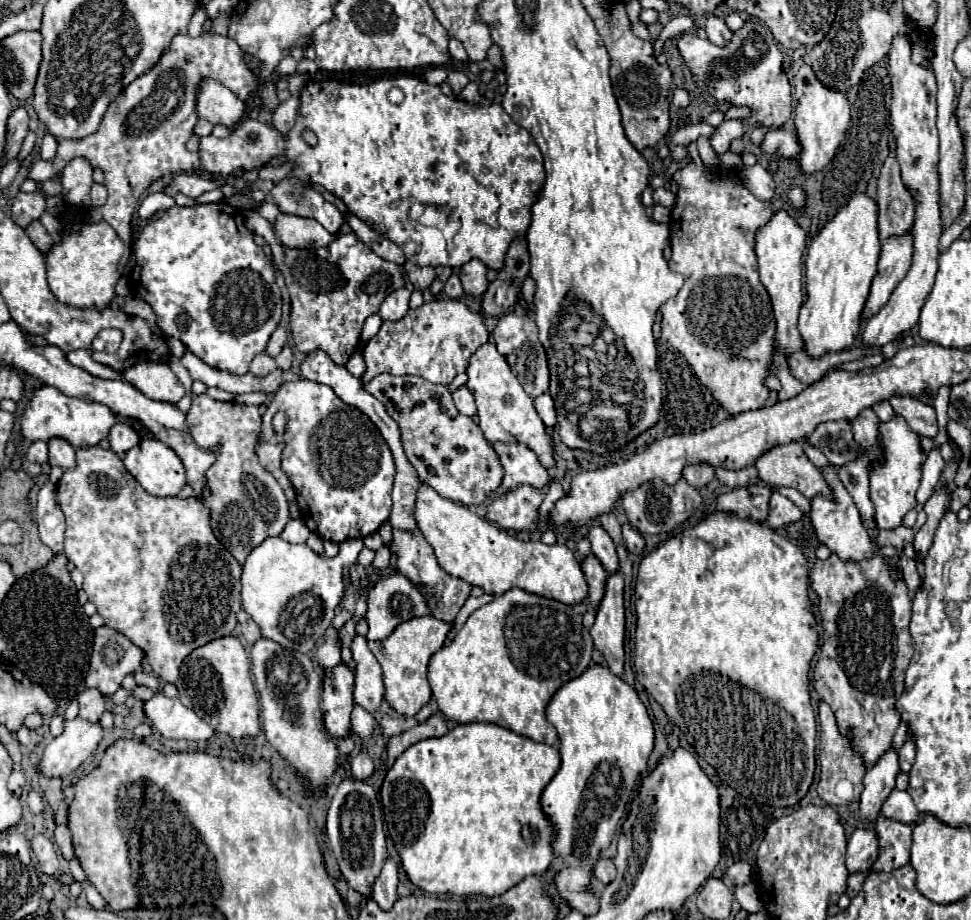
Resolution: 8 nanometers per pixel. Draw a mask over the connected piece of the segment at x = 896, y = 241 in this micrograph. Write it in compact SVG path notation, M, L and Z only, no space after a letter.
M912 229L906 231L904 235L892 235L882 243L878 273L872 281L870 297L864 307L864 317L876 315L876 311L880 311L880 307L888 303L892 291L908 273L908 267L912 265L912 255L914 255Z

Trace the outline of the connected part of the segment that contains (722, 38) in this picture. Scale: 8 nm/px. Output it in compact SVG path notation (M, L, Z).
M710 15L710 17L706 19L706 25L704 25L704 27L706 27L708 39L710 39L712 43L716 43L716 45L724 45L724 43L728 43L730 37L732 37L732 31L728 29L728 25L724 23L722 17Z

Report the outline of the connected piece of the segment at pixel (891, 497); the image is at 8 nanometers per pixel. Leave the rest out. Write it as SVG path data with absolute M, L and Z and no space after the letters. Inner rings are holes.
M894 415L890 421L880 423L880 447L882 447L882 459L872 463L870 471L870 499L876 509L876 525L880 529L896 529L902 525L904 515L916 507L916 489L920 485L922 477L922 463L926 461L926 453L920 445L920 435L914 433L908 423Z

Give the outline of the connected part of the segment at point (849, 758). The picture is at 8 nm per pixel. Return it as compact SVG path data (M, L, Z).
M820 703L818 717L820 717L820 767L822 767L820 783L818 783L818 795L828 805L844 805L844 803L848 803L844 799L838 799L836 797L836 783L842 781L842 779L846 779L846 781L850 781L854 785L854 801L858 801L860 799L860 793L862 793L862 777L866 773L864 759L862 759L860 753L854 751L852 737L840 733L832 709L824 709L824 703Z

